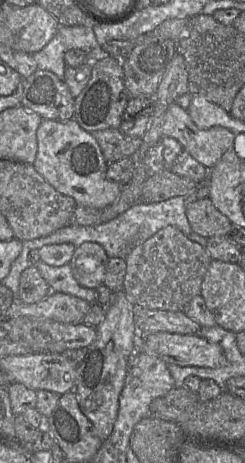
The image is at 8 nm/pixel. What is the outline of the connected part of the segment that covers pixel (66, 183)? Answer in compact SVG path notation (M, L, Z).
M75 119L41 120L36 140L37 154L32 165L59 193L71 197L77 205L94 209L103 209L118 198L122 186L106 177L108 163L99 144Z

